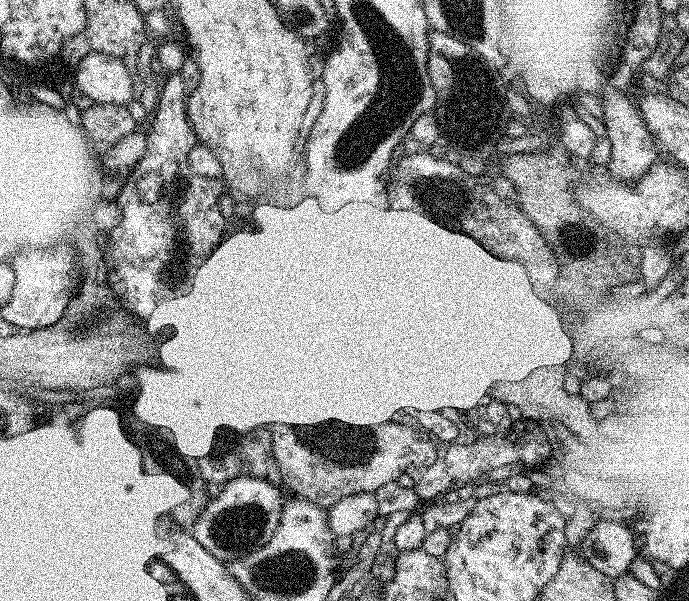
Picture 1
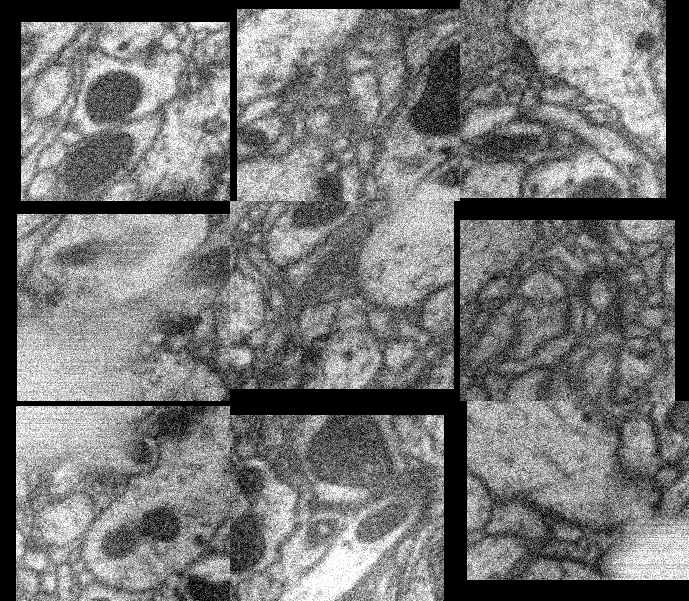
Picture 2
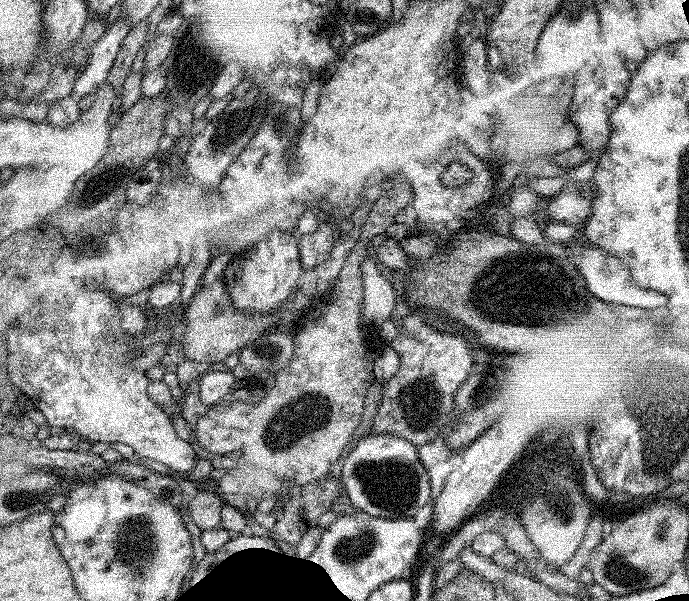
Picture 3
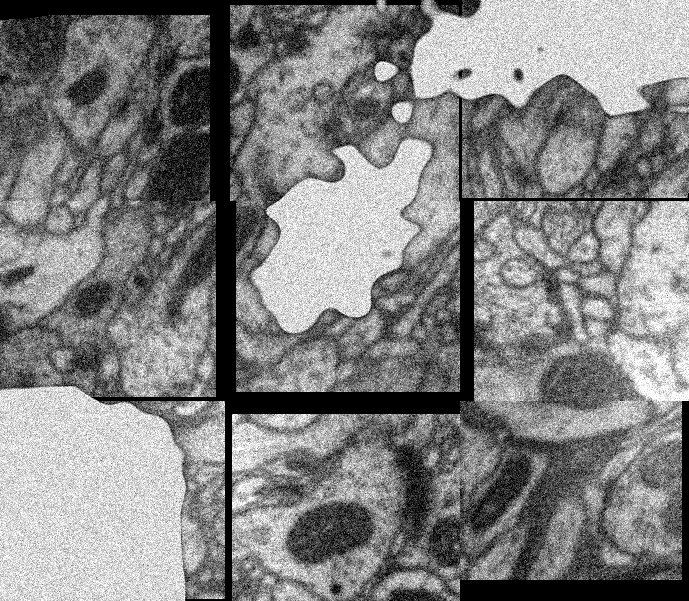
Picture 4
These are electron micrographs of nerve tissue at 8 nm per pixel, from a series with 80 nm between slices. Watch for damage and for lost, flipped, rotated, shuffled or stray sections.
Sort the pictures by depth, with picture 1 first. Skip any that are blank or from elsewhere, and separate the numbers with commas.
1, 4, 3, 2

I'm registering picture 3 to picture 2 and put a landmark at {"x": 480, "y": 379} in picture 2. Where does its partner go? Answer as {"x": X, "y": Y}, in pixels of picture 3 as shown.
{"x": 392, "y": 238}

